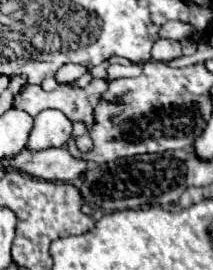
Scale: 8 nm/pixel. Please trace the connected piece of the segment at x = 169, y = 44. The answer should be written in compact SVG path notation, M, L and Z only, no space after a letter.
M158 39L152 47L152 59L156 61L170 61L182 57L182 45L178 41L166 41Z

